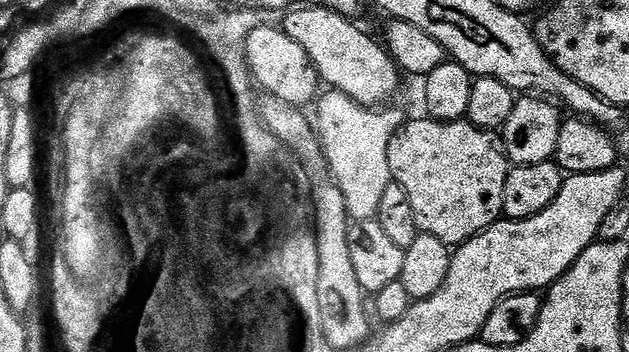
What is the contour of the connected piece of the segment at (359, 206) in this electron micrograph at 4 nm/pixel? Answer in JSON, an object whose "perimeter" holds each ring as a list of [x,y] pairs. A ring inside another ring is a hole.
{"perimeter":[[[335,90],[325,91],[315,101],[316,135],[324,148],[328,170],[342,190],[346,210],[353,221],[375,220],[382,193],[386,191],[386,186],[394,183],[388,151],[394,134],[406,122],[406,115],[402,109],[392,107],[384,106],[377,110],[354,102],[349,96],[343,96]]]}

